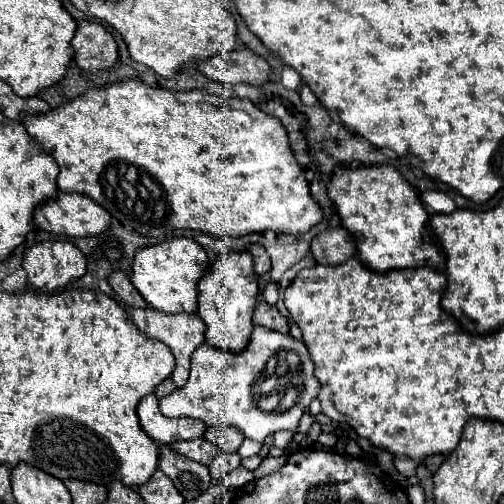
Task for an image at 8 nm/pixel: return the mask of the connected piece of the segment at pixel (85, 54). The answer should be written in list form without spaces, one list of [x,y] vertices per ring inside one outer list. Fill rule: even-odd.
[[[78,22],[76,36],[72,38],[72,46],[76,50],[74,62],[88,72],[110,70],[118,60],[118,46],[114,36],[104,30],[104,26],[96,22]]]

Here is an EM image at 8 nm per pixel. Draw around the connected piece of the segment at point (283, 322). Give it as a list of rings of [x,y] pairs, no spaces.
[[[264,300],[258,302],[256,310],[254,310],[254,324],[256,326],[262,326],[266,330],[274,330],[274,332],[280,332],[280,334],[288,334],[290,326],[288,326],[288,320],[270,304],[266,304]]]

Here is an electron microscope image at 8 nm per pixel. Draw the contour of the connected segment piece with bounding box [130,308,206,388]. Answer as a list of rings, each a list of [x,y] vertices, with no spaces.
[[[132,308],[130,316],[132,316],[134,324],[138,326],[138,330],[142,334],[146,334],[150,340],[164,342],[172,350],[172,354],[176,358],[176,368],[172,372],[172,380],[174,380],[174,384],[178,388],[184,386],[186,380],[188,380],[188,376],[190,376],[190,354],[204,342],[206,326],[200,320],[200,316],[196,316],[196,314],[164,314],[164,312],[158,312],[154,308],[146,308],[146,310]]]

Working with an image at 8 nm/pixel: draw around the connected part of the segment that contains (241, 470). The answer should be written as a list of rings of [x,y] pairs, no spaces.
[[[238,466],[230,476],[226,476],[224,478],[224,482],[228,484],[228,486],[244,486],[244,484],[248,484],[248,482],[252,482],[254,480],[254,474],[252,474],[252,470],[248,470],[248,468],[244,468],[244,466]]]

